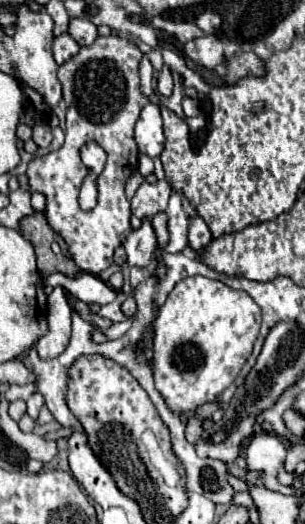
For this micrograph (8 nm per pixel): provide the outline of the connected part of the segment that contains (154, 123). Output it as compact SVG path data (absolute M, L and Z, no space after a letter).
M147 103L141 109L141 115L135 123L135 141L139 153L149 155L151 159L161 155L165 147L165 135L163 135L163 119L157 103Z

